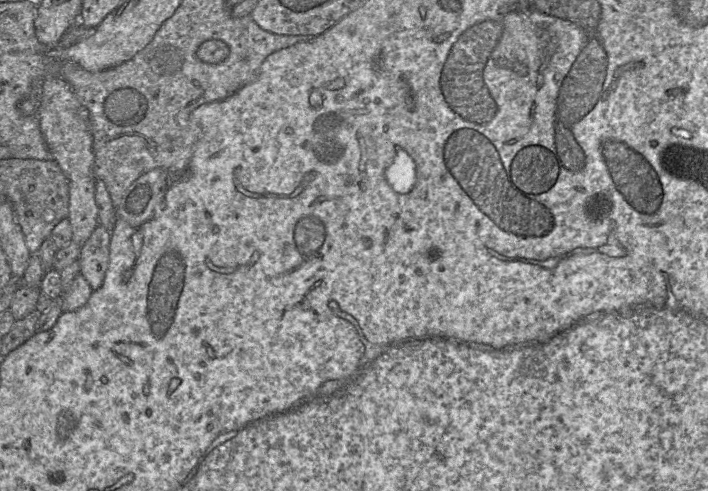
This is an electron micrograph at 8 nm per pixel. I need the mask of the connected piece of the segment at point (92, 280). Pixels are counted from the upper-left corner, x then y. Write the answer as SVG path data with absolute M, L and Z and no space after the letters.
M98 225L82 246L78 258L80 274L93 291L102 287L109 266L111 234L105 227Z

